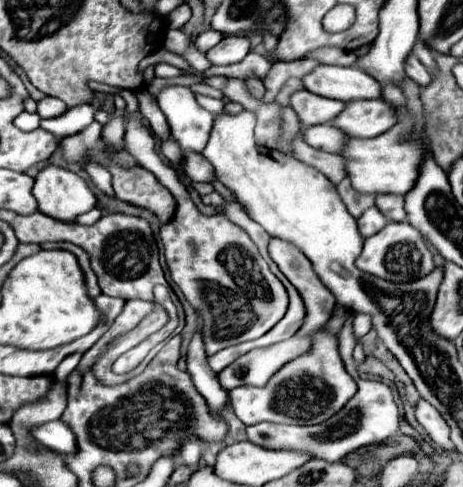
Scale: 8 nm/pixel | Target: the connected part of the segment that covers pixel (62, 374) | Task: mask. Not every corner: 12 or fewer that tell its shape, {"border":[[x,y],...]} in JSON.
{"border":[[69,355],[55,371],[55,379],[67,381],[77,367],[81,355]]}

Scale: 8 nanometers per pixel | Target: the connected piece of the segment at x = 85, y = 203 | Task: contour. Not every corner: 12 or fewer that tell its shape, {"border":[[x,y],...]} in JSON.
{"border":[[47,165],[35,177],[41,213],[65,223],[97,205],[79,175]]}

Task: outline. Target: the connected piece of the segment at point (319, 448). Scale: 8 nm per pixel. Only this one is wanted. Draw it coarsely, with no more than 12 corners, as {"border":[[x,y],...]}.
{"border":[[359,381],[357,395],[311,427],[257,423],[259,447],[347,453],[399,435],[391,389]]}

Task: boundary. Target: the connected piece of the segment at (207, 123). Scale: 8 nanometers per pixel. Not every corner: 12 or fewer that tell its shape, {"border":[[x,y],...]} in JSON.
{"border":[[165,87],[157,103],[181,149],[203,151],[213,115],[193,91]]}

